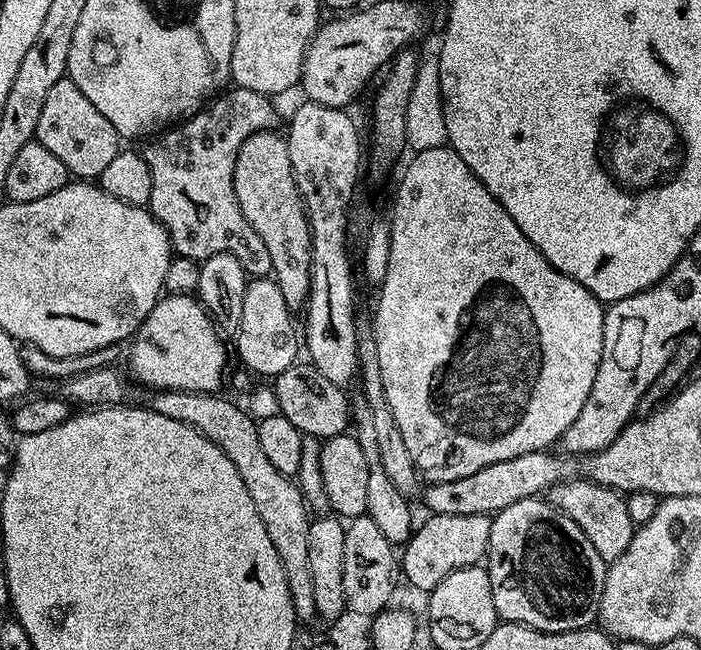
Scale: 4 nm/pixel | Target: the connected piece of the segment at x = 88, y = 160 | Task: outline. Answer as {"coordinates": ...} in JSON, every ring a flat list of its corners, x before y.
{"coordinates":[[67,78,54,82,50,94,46,94,46,102,42,102,42,115,38,118,34,139,46,146,50,154,57,156,62,161,62,166,66,166,68,173,76,178,100,177,102,170,106,170,106,166,110,166,112,159,122,150,122,137,116,133,114,126,106,122,106,117,94,107,94,102,90,102,90,98,86,98,86,94,78,90,73,80]]}

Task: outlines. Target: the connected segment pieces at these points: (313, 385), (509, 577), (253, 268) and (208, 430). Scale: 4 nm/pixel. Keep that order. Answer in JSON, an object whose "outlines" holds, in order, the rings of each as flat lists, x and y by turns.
{"outlines":[[[297,362,282,370,282,374,274,377,274,387,280,415,290,418,290,423,298,426,298,430,304,433,305,437,323,442,332,436,345,435,349,431,349,393,334,386,334,382,329,382,323,374,318,374,318,370,310,362]],[[533,498,531,500,523,500,522,502,514,502,510,506,506,506,506,510,495,513,491,517,491,521,492,529,490,530,486,567,490,574,490,586,494,594,496,614,501,621,525,624,526,626,537,628,543,632,578,630,579,628,586,628,597,623,600,614,600,603,602,602,602,590,604,589,606,574,608,573,608,564,602,558,602,554,598,554,598,550,594,550,593,544,590,543,590,538,586,538,586,534,582,534,582,530,578,530,576,523,570,522,570,518,566,518,566,514,562,514,544,498]],[[233,87,231,91,217,95,195,116,169,127,151,141,153,144,148,149,143,149,142,155,146,166,150,166,152,183,147,207,156,221,168,231,175,255,202,261,219,252,234,254,234,258,238,258,238,262,242,262,248,271,249,277,268,278,272,276,270,253,266,251,262,238,258,238,257,232,251,228,250,222,242,218,238,198,234,198,234,162,242,142,246,142,250,134,271,129,275,125,272,123,276,120,276,112,272,109,273,101,269,97,245,88]],[[152,390,147,395,147,407,166,418,174,418,174,422,182,422,198,430,210,438,210,442,214,442,214,446,218,446,218,450,222,450,230,462,234,462,246,491,254,501,254,510,258,510,258,518,262,518,262,526,266,526,266,535,274,550,278,550,278,562,282,562,282,570,286,570,286,586,290,586,290,598,294,602,297,617,301,621,315,621,314,582,310,575,310,509,300,492,299,483,293,477,282,474,282,470,266,459,266,453,258,442,257,421,252,419,247,407,240,405,239,408,234,401,227,400,224,394,215,392]]]}

